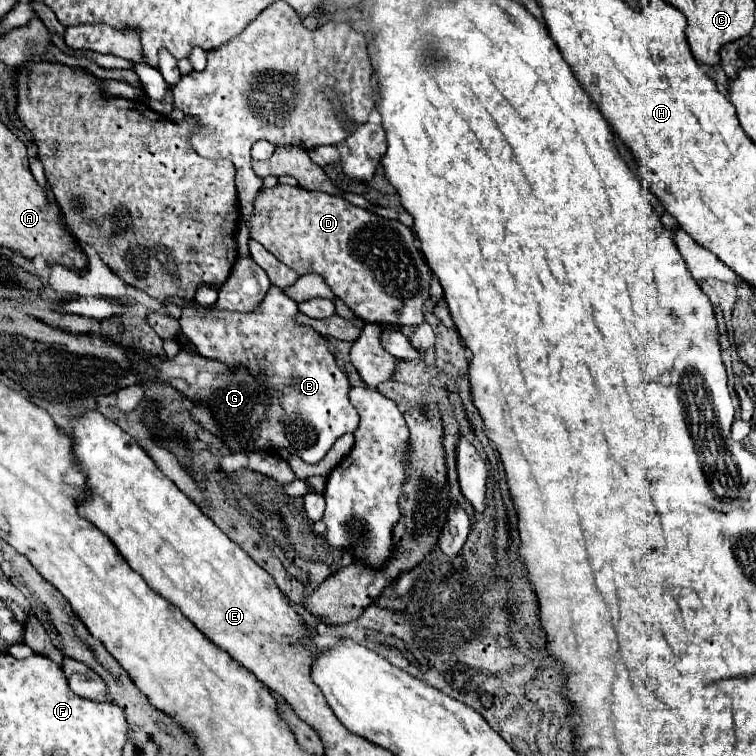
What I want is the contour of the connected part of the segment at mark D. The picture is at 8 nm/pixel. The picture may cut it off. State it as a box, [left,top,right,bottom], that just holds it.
[249,184,431,326]

